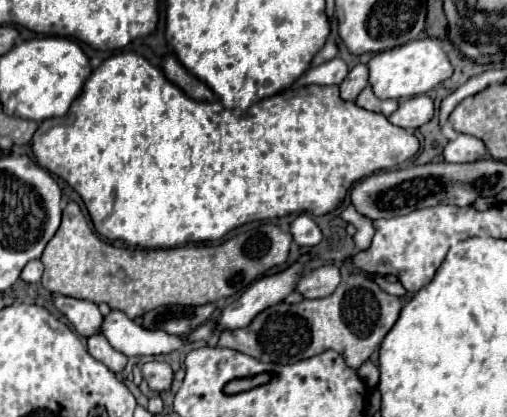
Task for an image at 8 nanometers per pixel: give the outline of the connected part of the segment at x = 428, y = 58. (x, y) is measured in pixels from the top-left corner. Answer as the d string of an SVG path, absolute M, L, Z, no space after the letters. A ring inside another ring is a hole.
M417 38L393 50L377 52L369 62L369 84L377 98L413 98L433 90L437 84L447 80L453 74L453 66L447 54L439 48L433 38Z

